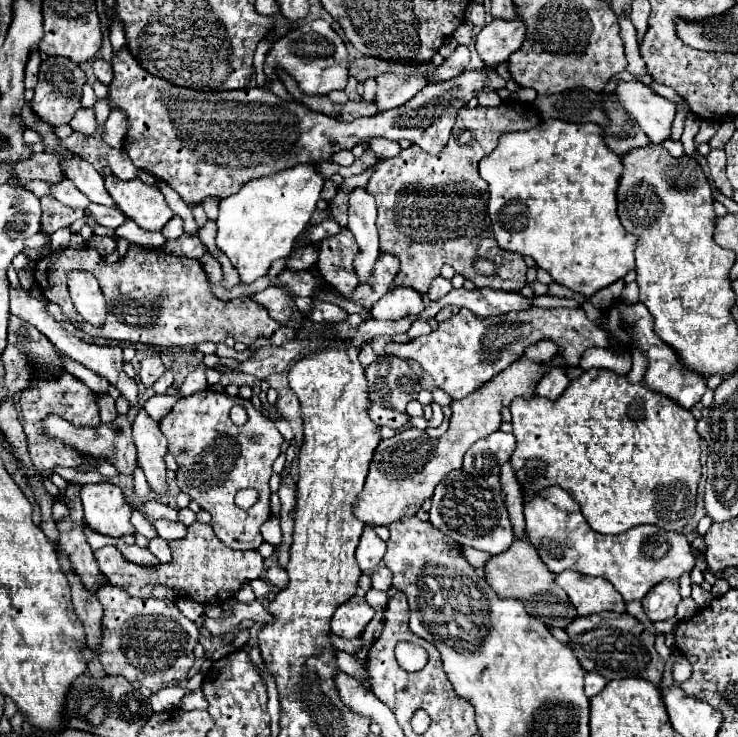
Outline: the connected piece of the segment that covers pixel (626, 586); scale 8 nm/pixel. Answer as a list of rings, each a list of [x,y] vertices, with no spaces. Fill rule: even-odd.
[[[556,485],[542,489],[542,493],[532,499],[524,499],[524,519],[528,541],[552,573],[570,569],[582,575],[602,577],[614,585],[624,601],[642,599],[662,579],[680,579],[682,573],[690,573],[696,565],[682,533],[670,533],[654,525],[632,527],[622,535],[596,533],[582,517],[578,503]]]

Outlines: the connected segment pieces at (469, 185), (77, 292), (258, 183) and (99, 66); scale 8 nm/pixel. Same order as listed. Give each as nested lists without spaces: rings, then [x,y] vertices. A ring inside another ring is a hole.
[[[504,101],[492,109],[480,105],[474,109],[462,107],[456,115],[450,141],[438,155],[428,155],[418,145],[412,145],[400,155],[380,159],[374,165],[366,191],[376,199],[380,251],[388,251],[400,259],[400,273],[394,285],[412,287],[424,295],[446,263],[476,287],[520,291],[526,285],[528,267],[522,255],[502,251],[488,227],[488,183],[478,175],[478,161],[496,149],[500,135],[540,125],[538,111],[530,107],[522,101]],[[476,257],[496,261],[496,275],[478,275],[474,271]]]
[[[82,269],[69,273],[67,286],[76,311],[84,317],[86,323],[98,327],[106,319],[106,301],[97,279]]]
[[[308,163],[284,169],[274,177],[254,179],[238,193],[220,201],[216,247],[236,267],[242,283],[254,283],[268,273],[272,261],[292,253],[296,237],[304,231],[316,209],[320,191],[322,177],[314,171],[314,163]]]
[[[94,61],[94,73],[96,73],[96,79],[100,79],[104,85],[110,85],[112,79],[114,79],[114,71],[110,67],[110,63],[106,61]]]

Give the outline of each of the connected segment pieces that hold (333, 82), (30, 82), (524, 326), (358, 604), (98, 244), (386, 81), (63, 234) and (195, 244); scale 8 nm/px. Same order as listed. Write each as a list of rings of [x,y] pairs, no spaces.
[[[308,21],[298,29],[288,31],[280,41],[274,43],[264,61],[266,77],[278,81],[276,69],[282,69],[290,77],[294,77],[304,93],[328,95],[334,89],[344,89],[348,83],[348,49],[328,21]]]
[[[32,49],[25,69],[24,84],[26,89],[34,89],[36,87],[38,82],[38,65],[40,65],[40,51]]]
[[[616,303],[608,311],[608,325],[596,325],[584,313],[584,309],[544,309],[534,307],[528,311],[512,311],[498,317],[476,317],[468,309],[460,309],[454,317],[440,323],[436,331],[426,337],[416,337],[408,343],[388,343],[384,347],[386,355],[400,357],[404,361],[416,361],[422,367],[420,387],[422,389],[442,389],[452,399],[462,399],[476,391],[480,385],[490,381],[494,375],[512,365],[518,357],[522,357],[524,349],[530,343],[552,339],[558,341],[560,353],[568,353],[568,367],[576,367],[582,353],[590,347],[610,347],[610,345],[628,345],[630,343],[630,325],[632,325],[632,343],[630,347],[640,347],[650,361],[650,367],[644,377],[644,385],[668,395],[684,409],[692,409],[706,391],[706,381],[698,373],[690,373],[690,369],[682,369],[678,365],[678,355],[670,345],[666,345],[654,333],[654,319],[650,311],[642,305],[626,305]]]
[[[354,595],[344,605],[340,605],[332,617],[332,633],[346,639],[356,639],[362,635],[370,619],[374,617],[374,609],[366,603],[364,597]]]
[[[94,235],[94,237],[88,241],[88,245],[90,245],[90,247],[94,247],[100,255],[106,255],[106,253],[116,251],[118,239],[110,239],[110,237],[100,237],[100,235]]]
[[[384,73],[376,77],[376,105],[380,111],[388,111],[410,101],[422,87],[426,87],[424,77],[398,77],[392,73]]]
[[[60,229],[60,231],[56,231],[52,237],[50,237],[50,245],[52,245],[52,249],[54,251],[62,251],[62,249],[66,249],[68,247],[68,243],[70,243],[70,229]]]
[[[184,233],[182,237],[178,237],[176,241],[168,241],[160,249],[166,251],[166,253],[172,253],[172,255],[184,255],[184,257],[192,257],[192,259],[200,259],[202,253],[206,251],[204,243],[198,237],[192,237],[188,233]]]

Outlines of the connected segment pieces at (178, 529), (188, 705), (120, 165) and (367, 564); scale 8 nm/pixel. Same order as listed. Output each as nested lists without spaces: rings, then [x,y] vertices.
[[[160,519],[160,521],[154,521],[152,525],[158,531],[158,535],[162,539],[166,539],[166,541],[174,541],[174,539],[186,537],[186,525],[182,525],[182,523],[172,523],[172,521]]]
[[[192,691],[192,693],[188,693],[188,695],[182,699],[180,707],[182,707],[182,711],[206,709],[206,707],[208,707],[208,701],[206,701],[206,697],[204,697],[202,691]]]
[[[110,149],[110,151],[106,153],[106,161],[108,161],[108,167],[112,169],[112,173],[114,173],[116,177],[126,179],[126,181],[136,179],[138,169],[132,165],[132,161],[130,161],[130,157],[126,155],[124,149]]]
[[[366,527],[360,537],[358,549],[356,549],[356,561],[358,561],[360,569],[366,573],[366,571],[378,567],[384,553],[386,553],[386,543],[374,533],[374,529]]]

